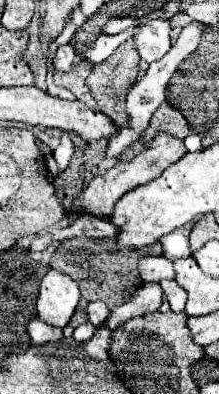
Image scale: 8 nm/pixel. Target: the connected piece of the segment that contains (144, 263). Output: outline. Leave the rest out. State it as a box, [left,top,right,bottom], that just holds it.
[138,255,174,281]

